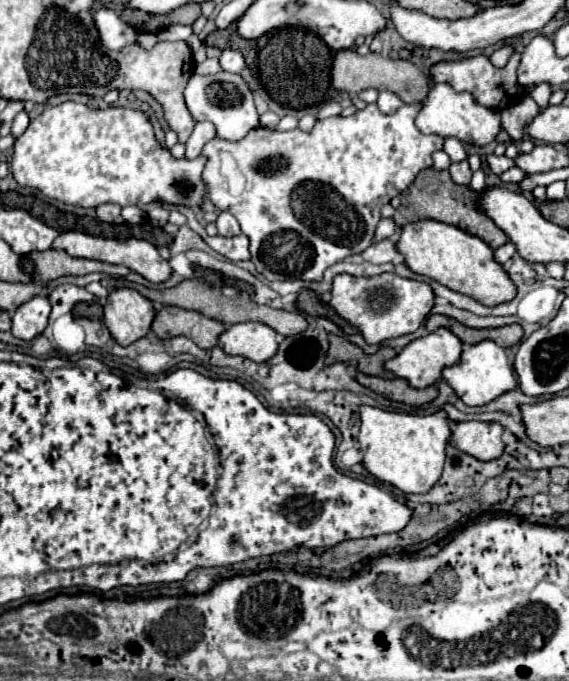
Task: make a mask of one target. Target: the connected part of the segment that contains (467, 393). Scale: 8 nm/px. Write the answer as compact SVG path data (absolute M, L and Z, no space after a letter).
M484 340L484 342L472 344L472 346L464 346L460 362L456 366L446 368L442 372L442 376L454 388L458 398L468 406L484 406L484 404L492 402L494 398L516 390L516 386L518 386L514 372L512 372L512 366L510 366L510 360L506 356L506 350L496 346L492 340Z

